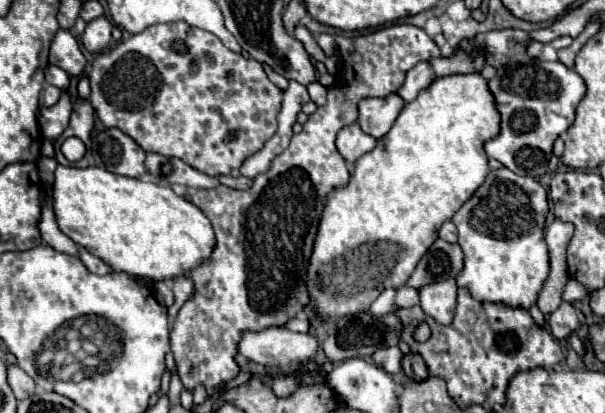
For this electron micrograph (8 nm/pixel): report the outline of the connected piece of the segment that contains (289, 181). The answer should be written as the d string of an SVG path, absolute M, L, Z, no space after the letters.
M391 25L359 37L339 35L337 53L343 71L339 77L339 85L331 87L327 93L327 105L319 107L313 115L309 115L307 123L303 125L303 131L293 135L289 147L271 163L271 169L267 173L255 177L251 189L237 191L219 185L215 189L197 189L191 195L191 203L197 205L209 217L217 235L217 245L211 259L205 265L191 271L195 295L179 309L171 327L169 345L175 357L179 379L183 383L183 389L187 391L195 391L197 385L203 385L207 389L207 397L211 397L215 391L223 389L239 373L239 365L233 365L233 359L237 355L237 345L243 337L243 331L285 327L287 321L291 321L299 311L303 311L311 303L305 279L323 207L331 191L349 183L345 159L339 155L335 147L337 131L357 121L357 103L361 99L387 97L395 93L405 81L405 73L411 67L415 67L421 61L441 57L441 51L433 43L433 39L423 29L413 25Z

